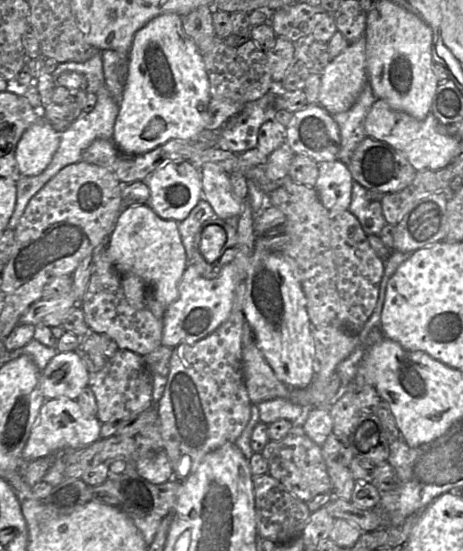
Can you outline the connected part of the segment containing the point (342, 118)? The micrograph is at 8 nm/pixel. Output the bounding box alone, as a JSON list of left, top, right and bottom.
[332,80,376,167]

